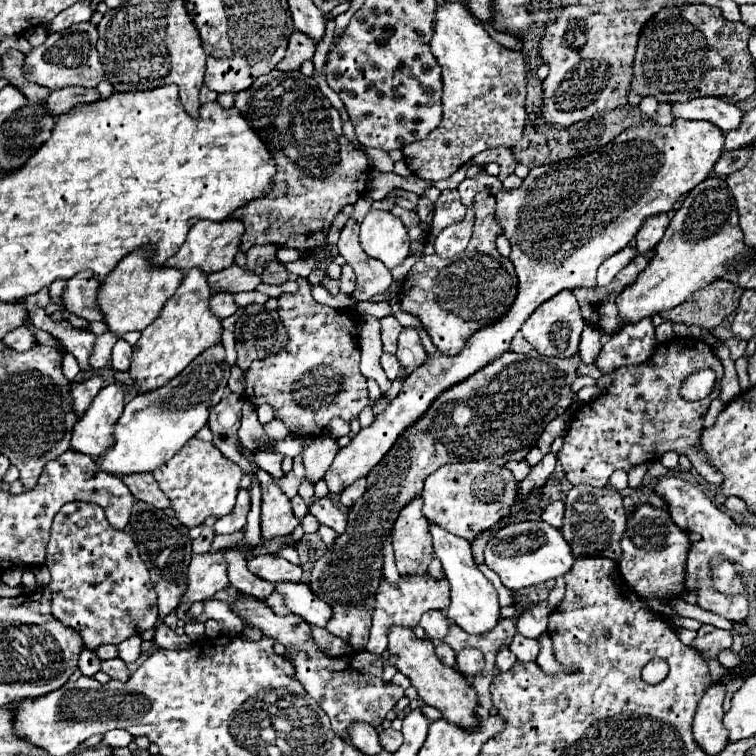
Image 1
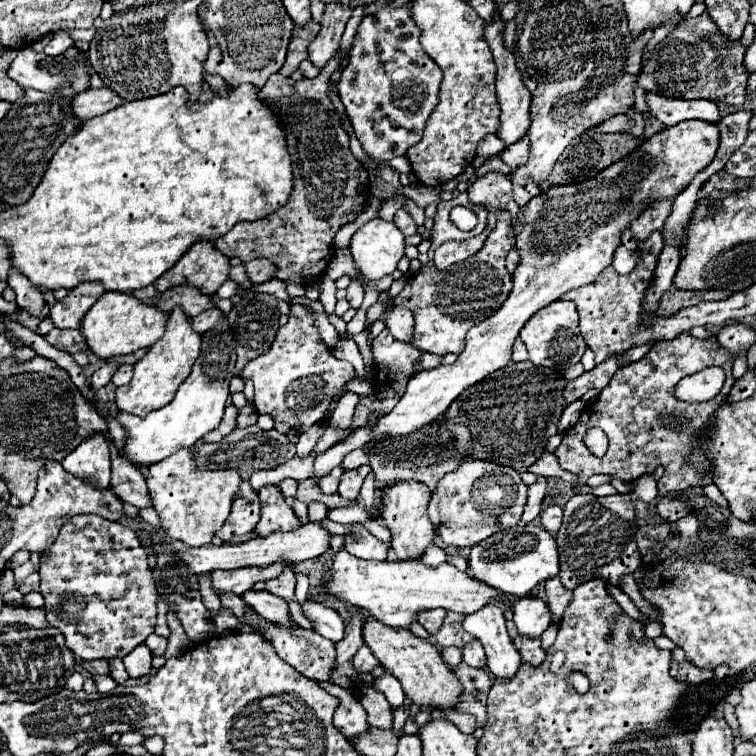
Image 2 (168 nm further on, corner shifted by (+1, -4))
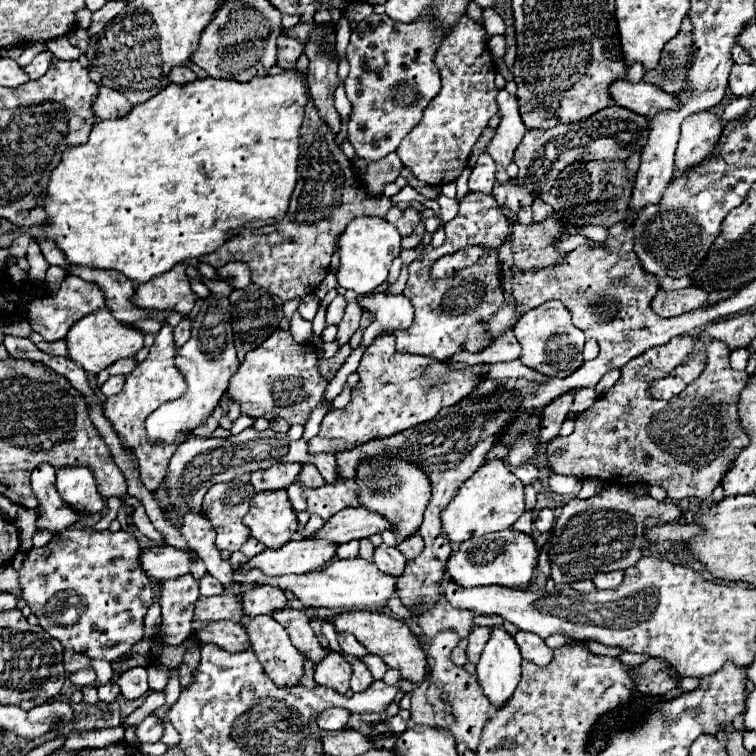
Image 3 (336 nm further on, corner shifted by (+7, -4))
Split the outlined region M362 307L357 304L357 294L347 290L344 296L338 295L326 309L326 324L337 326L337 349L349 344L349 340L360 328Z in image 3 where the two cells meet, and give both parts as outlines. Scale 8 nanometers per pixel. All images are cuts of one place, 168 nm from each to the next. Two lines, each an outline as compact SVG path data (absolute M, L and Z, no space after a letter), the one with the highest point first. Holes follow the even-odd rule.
M347 290L344 293L347 306L340 321L340 325L337 326L338 334L336 336L337 349L349 344L349 340L354 333L360 328L360 318L362 316L362 307L357 304L357 294L352 293L352 290Z
M342 295L336 296L326 309L326 324L328 326L330 326L330 324L334 326L340 325L346 306L347 301L345 297Z

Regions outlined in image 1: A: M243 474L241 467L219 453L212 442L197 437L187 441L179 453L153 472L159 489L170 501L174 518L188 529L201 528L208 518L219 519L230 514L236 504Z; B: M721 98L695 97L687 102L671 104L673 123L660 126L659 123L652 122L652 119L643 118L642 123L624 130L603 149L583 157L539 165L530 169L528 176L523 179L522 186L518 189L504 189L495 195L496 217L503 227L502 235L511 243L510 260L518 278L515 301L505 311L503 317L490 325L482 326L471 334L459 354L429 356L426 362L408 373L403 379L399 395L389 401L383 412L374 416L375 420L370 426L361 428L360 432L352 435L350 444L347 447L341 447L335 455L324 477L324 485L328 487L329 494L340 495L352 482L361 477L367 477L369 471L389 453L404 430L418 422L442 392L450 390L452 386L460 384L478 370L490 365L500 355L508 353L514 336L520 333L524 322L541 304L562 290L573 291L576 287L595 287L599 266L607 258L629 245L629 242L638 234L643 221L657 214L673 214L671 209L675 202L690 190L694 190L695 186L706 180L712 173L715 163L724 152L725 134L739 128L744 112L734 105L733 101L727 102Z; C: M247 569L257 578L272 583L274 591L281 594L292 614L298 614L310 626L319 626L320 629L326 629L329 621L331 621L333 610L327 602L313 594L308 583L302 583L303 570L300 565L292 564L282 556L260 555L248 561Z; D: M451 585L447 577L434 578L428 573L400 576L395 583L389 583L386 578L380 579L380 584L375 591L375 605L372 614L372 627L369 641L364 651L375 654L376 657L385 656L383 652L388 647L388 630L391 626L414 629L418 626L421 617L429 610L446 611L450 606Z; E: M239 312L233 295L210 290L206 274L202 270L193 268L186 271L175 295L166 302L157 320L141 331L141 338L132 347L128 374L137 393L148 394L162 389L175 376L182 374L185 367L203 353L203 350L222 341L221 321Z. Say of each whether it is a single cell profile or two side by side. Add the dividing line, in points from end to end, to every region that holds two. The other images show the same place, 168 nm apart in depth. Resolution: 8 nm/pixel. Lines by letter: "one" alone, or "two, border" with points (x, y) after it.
A: one
B: two, border (674, 119), (709, 120), (724, 134)
C: two, border (301, 582), (283, 581), (274, 585)
D: one
E: two, border (213, 292), (208, 300), (208, 309), (221, 320)

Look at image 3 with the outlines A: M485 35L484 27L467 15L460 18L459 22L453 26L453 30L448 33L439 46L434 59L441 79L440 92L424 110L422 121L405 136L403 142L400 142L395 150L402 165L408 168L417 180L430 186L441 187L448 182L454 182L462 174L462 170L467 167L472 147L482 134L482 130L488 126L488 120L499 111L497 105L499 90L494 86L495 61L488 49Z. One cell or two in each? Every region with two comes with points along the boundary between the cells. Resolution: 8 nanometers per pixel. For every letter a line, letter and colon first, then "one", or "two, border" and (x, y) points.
A: one

